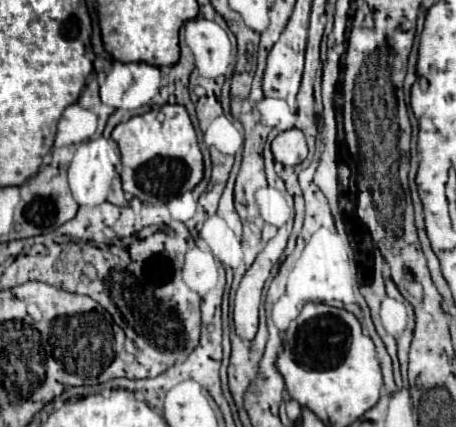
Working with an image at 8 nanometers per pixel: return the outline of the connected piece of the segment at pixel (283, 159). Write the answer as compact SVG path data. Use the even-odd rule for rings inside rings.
M300 129L282 131L272 141L272 153L274 153L274 159L286 167L302 163L308 155L308 147L306 147L306 139L304 139L302 131Z

